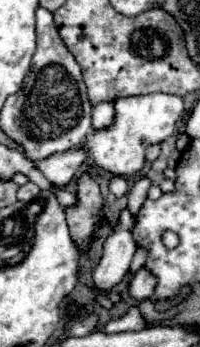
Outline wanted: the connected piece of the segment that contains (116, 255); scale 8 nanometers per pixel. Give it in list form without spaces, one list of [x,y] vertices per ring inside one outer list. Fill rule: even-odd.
[[[123,210],[113,234],[103,244],[103,258],[93,272],[93,284],[97,290],[105,292],[117,286],[129,272],[129,264],[137,248],[131,228],[133,228],[133,218],[129,210]]]

